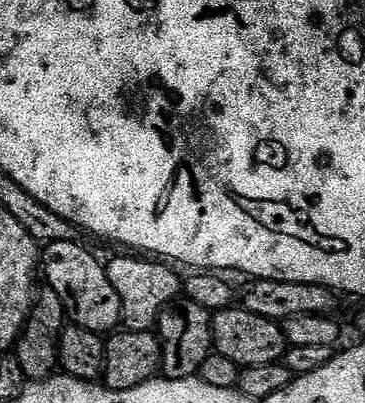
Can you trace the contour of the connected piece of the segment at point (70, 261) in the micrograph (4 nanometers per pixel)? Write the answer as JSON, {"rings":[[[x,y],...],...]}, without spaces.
{"rings":[[[76,239],[69,240],[55,240],[50,241],[45,248],[43,254],[43,271],[47,276],[47,280],[52,288],[52,293],[59,296],[63,302],[66,311],[73,312],[76,320],[74,320],[80,327],[83,327],[88,332],[97,332],[100,334],[107,334],[107,331],[116,331],[121,318],[124,319],[125,307],[123,304],[123,297],[112,284],[106,270],[106,265],[87,248],[77,243]]]}

